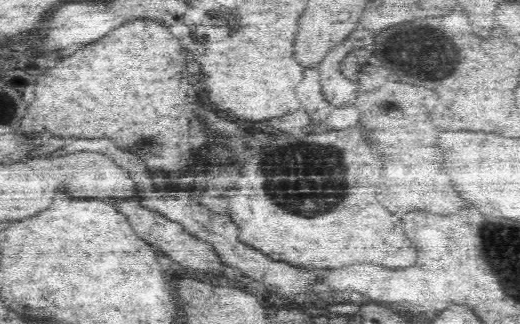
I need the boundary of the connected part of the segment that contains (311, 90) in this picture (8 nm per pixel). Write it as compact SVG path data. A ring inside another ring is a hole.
M313 65L305 67L303 81L297 87L297 99L301 101L301 107L307 109L307 113L310 115L310 123L313 123L313 125L327 123L332 104L323 95L321 73L319 73L317 67L313 67Z

